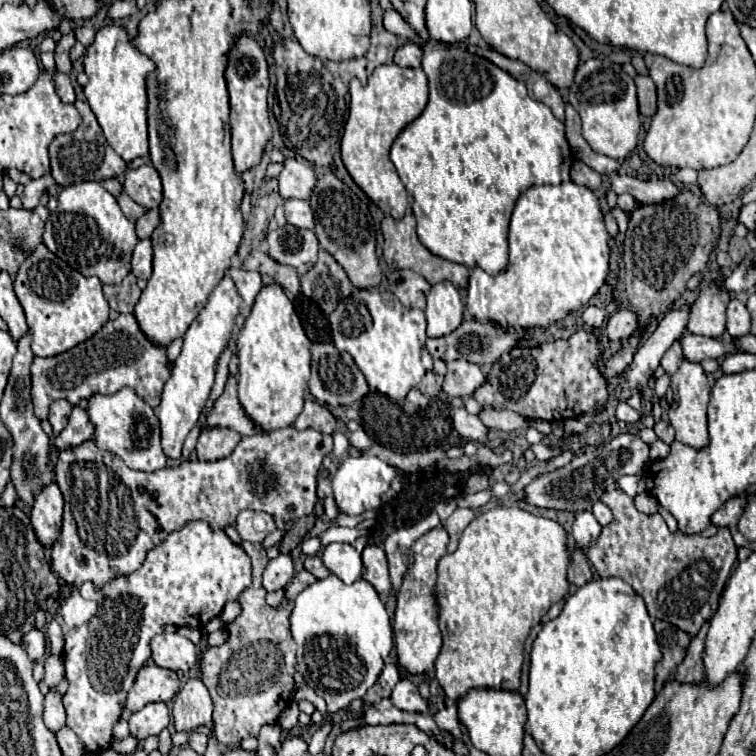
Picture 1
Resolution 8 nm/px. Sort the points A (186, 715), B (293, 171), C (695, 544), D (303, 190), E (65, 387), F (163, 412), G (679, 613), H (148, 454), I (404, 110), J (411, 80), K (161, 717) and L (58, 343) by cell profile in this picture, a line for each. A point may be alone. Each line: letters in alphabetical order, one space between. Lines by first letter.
A
B D
C G
E
F
H
I J
K
L

